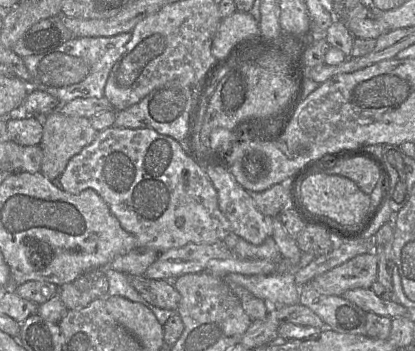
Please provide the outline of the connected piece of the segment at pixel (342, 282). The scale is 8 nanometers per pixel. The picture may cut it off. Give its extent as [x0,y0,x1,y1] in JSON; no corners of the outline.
[309,251,378,296]

